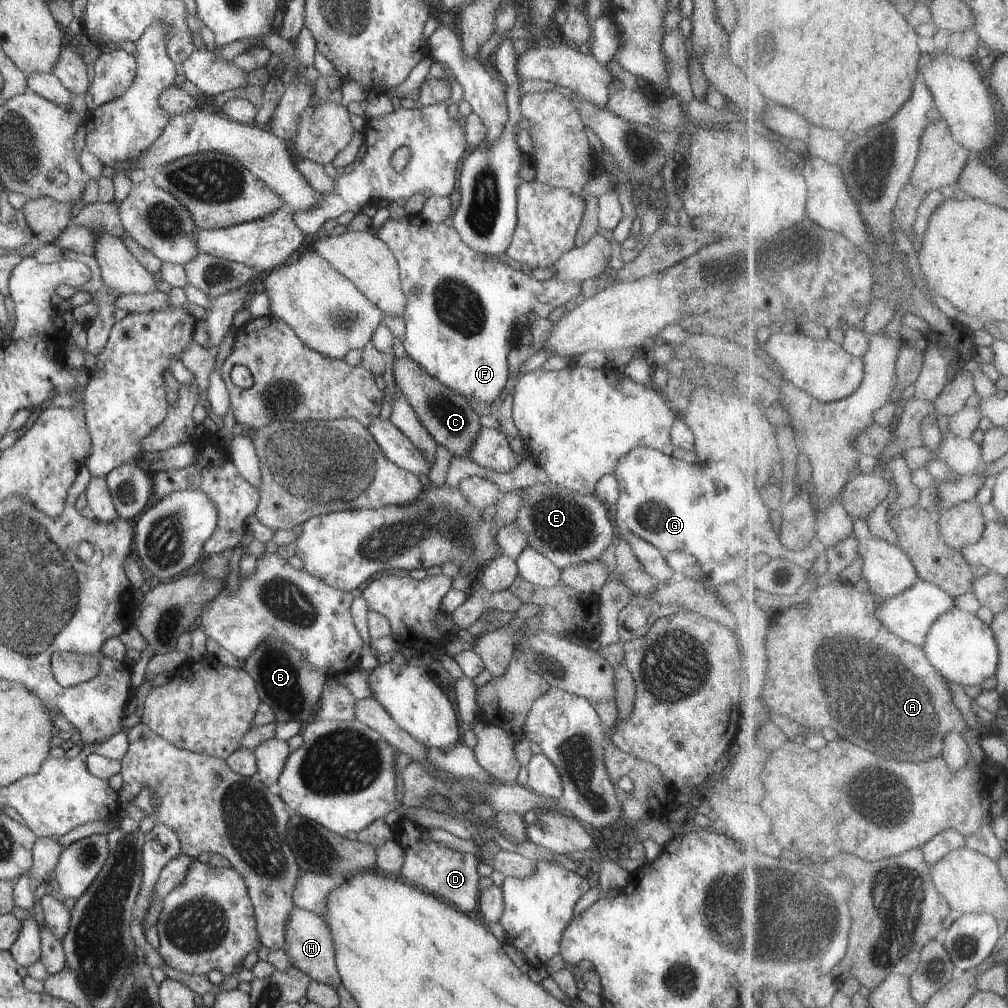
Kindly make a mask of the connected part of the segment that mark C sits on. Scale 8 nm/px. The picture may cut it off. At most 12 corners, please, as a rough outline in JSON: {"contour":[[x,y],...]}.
{"contour":[[409,356],[396,388],[452,455],[468,456],[480,417]]}

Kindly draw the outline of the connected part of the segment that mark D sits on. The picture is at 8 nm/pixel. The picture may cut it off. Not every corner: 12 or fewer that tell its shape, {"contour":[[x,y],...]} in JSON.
{"contour":[[410,815],[392,827],[400,878],[463,913],[478,906],[479,856],[435,841]]}

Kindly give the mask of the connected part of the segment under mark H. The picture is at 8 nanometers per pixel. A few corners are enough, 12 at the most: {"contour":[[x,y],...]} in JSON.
{"contour":[[295,906],[283,950],[312,981],[341,983],[330,929]]}

